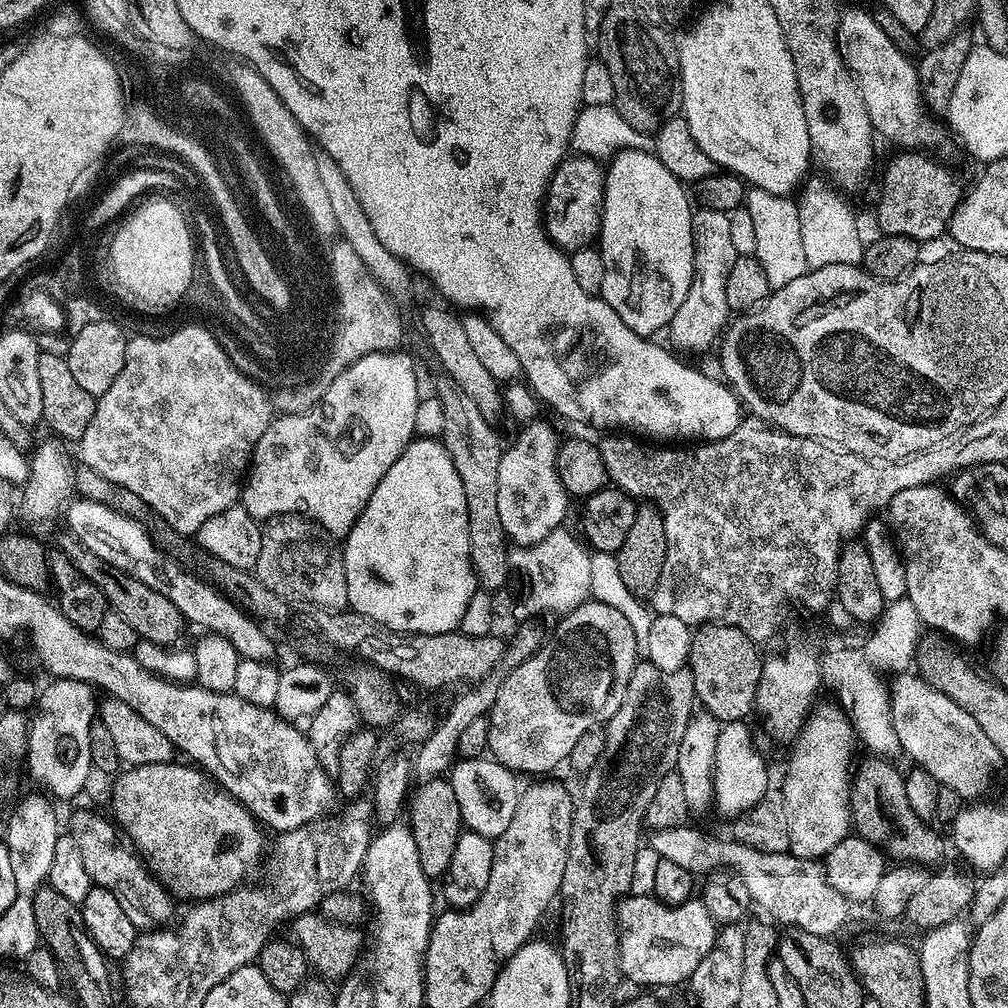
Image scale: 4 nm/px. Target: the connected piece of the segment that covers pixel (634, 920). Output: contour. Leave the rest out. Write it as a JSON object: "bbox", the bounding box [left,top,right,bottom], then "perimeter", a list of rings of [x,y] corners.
{"bbox":[618,895,718,984],"perimeter":[[[627,895],[618,905],[618,927],[620,930],[620,970],[625,981],[633,980],[636,984],[680,984],[688,982],[691,976],[694,974],[694,970],[698,969],[698,964],[702,962],[708,954],[710,954],[712,948],[716,944],[716,937],[718,935],[718,925],[713,920],[703,899],[693,898],[685,902],[685,904],[661,904],[659,900],[652,896],[634,896]]]}

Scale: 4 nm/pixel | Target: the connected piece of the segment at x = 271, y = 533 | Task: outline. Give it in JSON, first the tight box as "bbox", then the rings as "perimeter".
{"bbox":[254,514,348,610],"perimeter":[[[295,514],[268,517],[260,525],[260,533],[262,550],[254,575],[266,590],[274,590],[289,602],[312,603],[331,610],[348,608],[344,553],[337,537],[307,516]]]}

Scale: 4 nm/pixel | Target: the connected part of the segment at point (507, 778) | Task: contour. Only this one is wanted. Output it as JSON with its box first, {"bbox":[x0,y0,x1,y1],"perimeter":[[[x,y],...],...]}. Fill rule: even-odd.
{"bbox":[448,756,522,838],"perimeter":[[[481,756],[459,759],[452,766],[448,780],[454,790],[454,798],[458,798],[460,818],[467,831],[495,838],[506,830],[506,826],[510,826],[522,791],[521,785],[516,785],[517,773],[497,760]]]}

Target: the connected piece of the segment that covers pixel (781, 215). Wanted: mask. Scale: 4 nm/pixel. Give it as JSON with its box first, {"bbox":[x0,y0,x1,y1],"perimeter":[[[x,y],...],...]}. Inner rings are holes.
{"bbox":[746,187,810,290],"perimeter":[[[749,187],[746,192],[746,207],[754,225],[756,242],[755,258],[766,273],[769,289],[775,290],[802,278],[810,271],[806,253],[802,247],[802,226],[798,226],[798,203],[787,196],[770,194],[770,190]]]}

